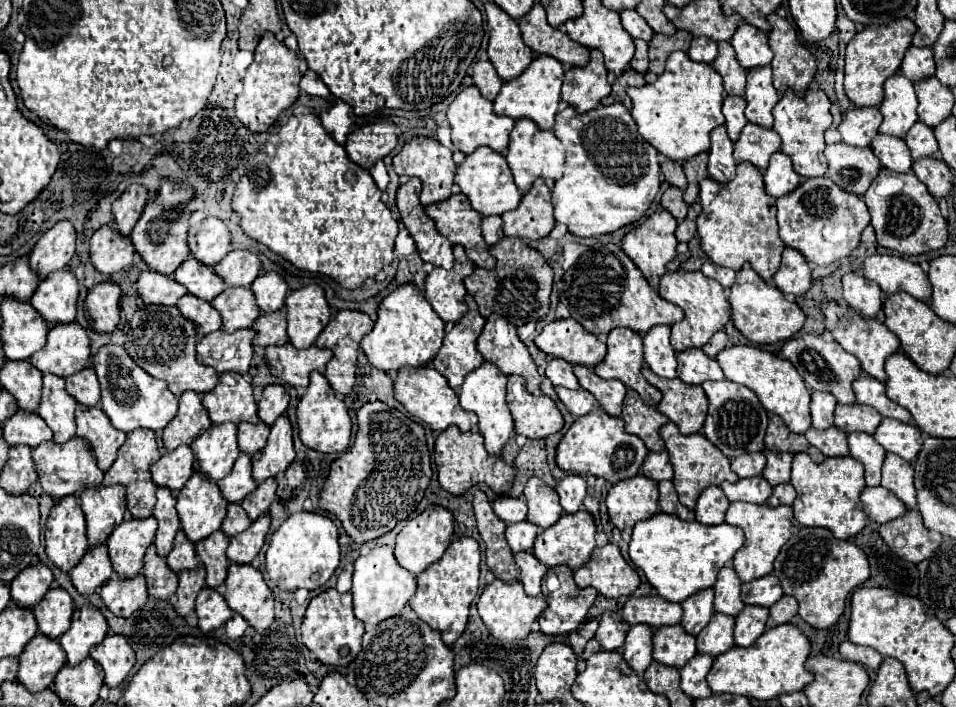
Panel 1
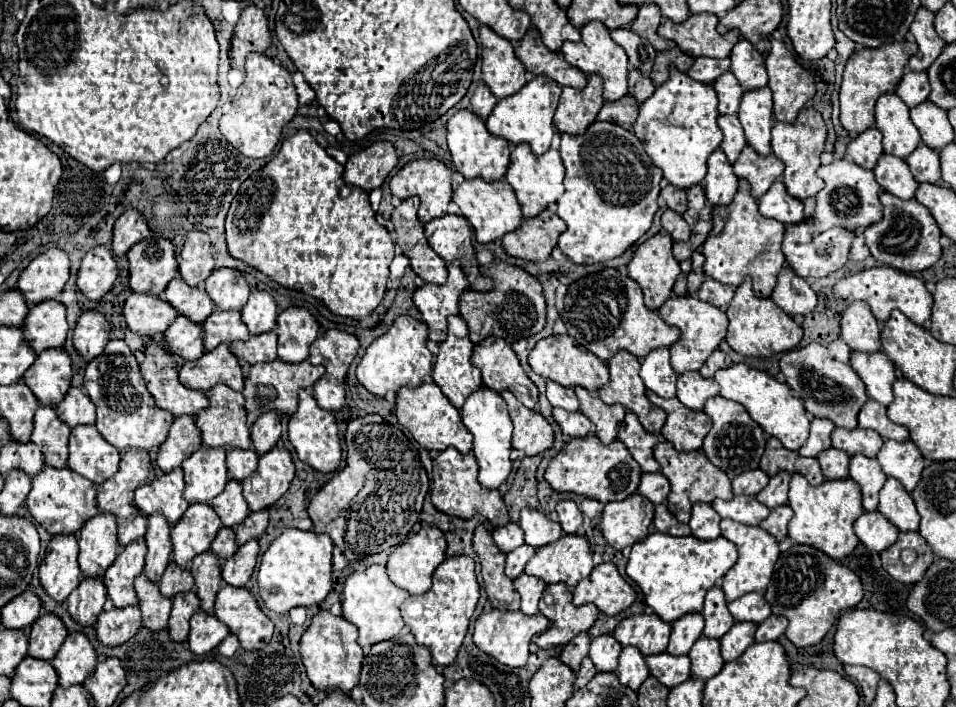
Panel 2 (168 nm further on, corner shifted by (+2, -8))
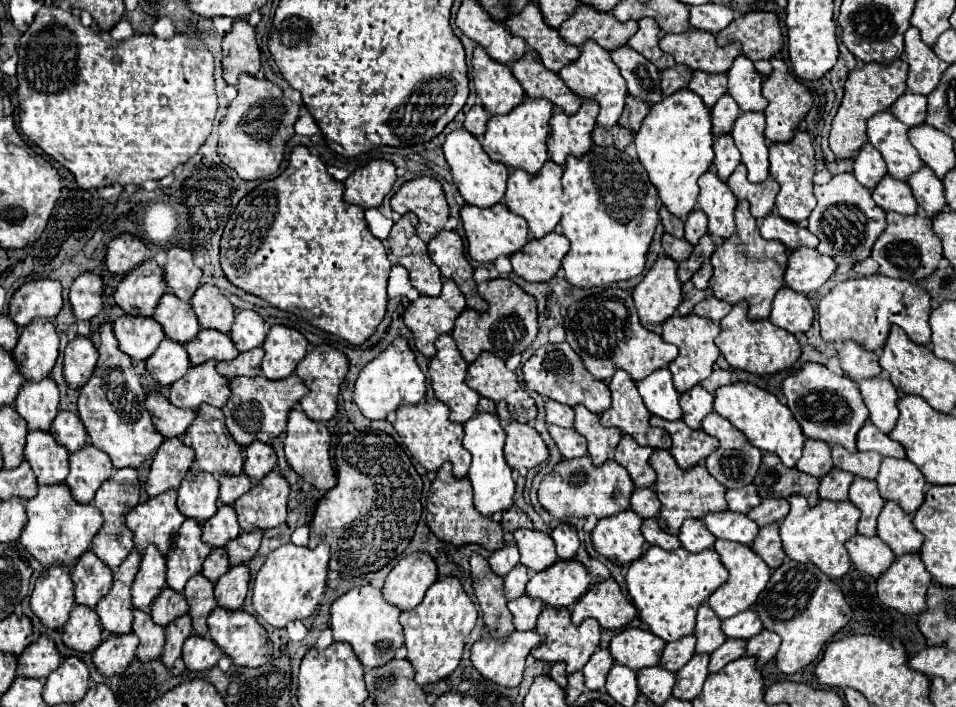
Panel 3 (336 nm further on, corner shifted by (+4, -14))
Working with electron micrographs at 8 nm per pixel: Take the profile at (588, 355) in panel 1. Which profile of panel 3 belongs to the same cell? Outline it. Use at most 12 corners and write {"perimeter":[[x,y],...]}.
{"perimeter":[[568,342],[546,344],[524,364],[526,388],[560,404],[610,408]]}

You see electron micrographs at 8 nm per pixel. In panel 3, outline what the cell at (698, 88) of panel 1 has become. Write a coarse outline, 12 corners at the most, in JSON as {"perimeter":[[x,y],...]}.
{"perimeter":[[682,88],[636,132],[638,160],[678,218],[712,166],[710,108]]}

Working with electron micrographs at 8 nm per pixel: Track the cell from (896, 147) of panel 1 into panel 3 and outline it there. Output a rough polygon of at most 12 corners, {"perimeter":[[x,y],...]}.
{"perimeter":[[882,176],[872,198],[882,210],[918,212],[910,186]]}

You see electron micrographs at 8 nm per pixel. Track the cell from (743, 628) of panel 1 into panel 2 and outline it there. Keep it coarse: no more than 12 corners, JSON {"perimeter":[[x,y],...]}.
{"perimeter":[[736,622],[720,640],[724,662],[754,644],[756,624]]}

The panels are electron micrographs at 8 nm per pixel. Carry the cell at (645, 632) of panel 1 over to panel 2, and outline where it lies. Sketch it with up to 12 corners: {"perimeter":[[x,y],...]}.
{"perimeter":[[634,646],[622,648],[616,676],[638,690],[650,676],[644,656]]}

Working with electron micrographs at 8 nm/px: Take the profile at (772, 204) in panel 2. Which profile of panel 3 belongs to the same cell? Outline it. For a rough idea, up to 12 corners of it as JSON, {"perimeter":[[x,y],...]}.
{"perimeter":[[770,212],[760,222],[766,240],[780,240],[790,250],[818,246],[808,228]]}

